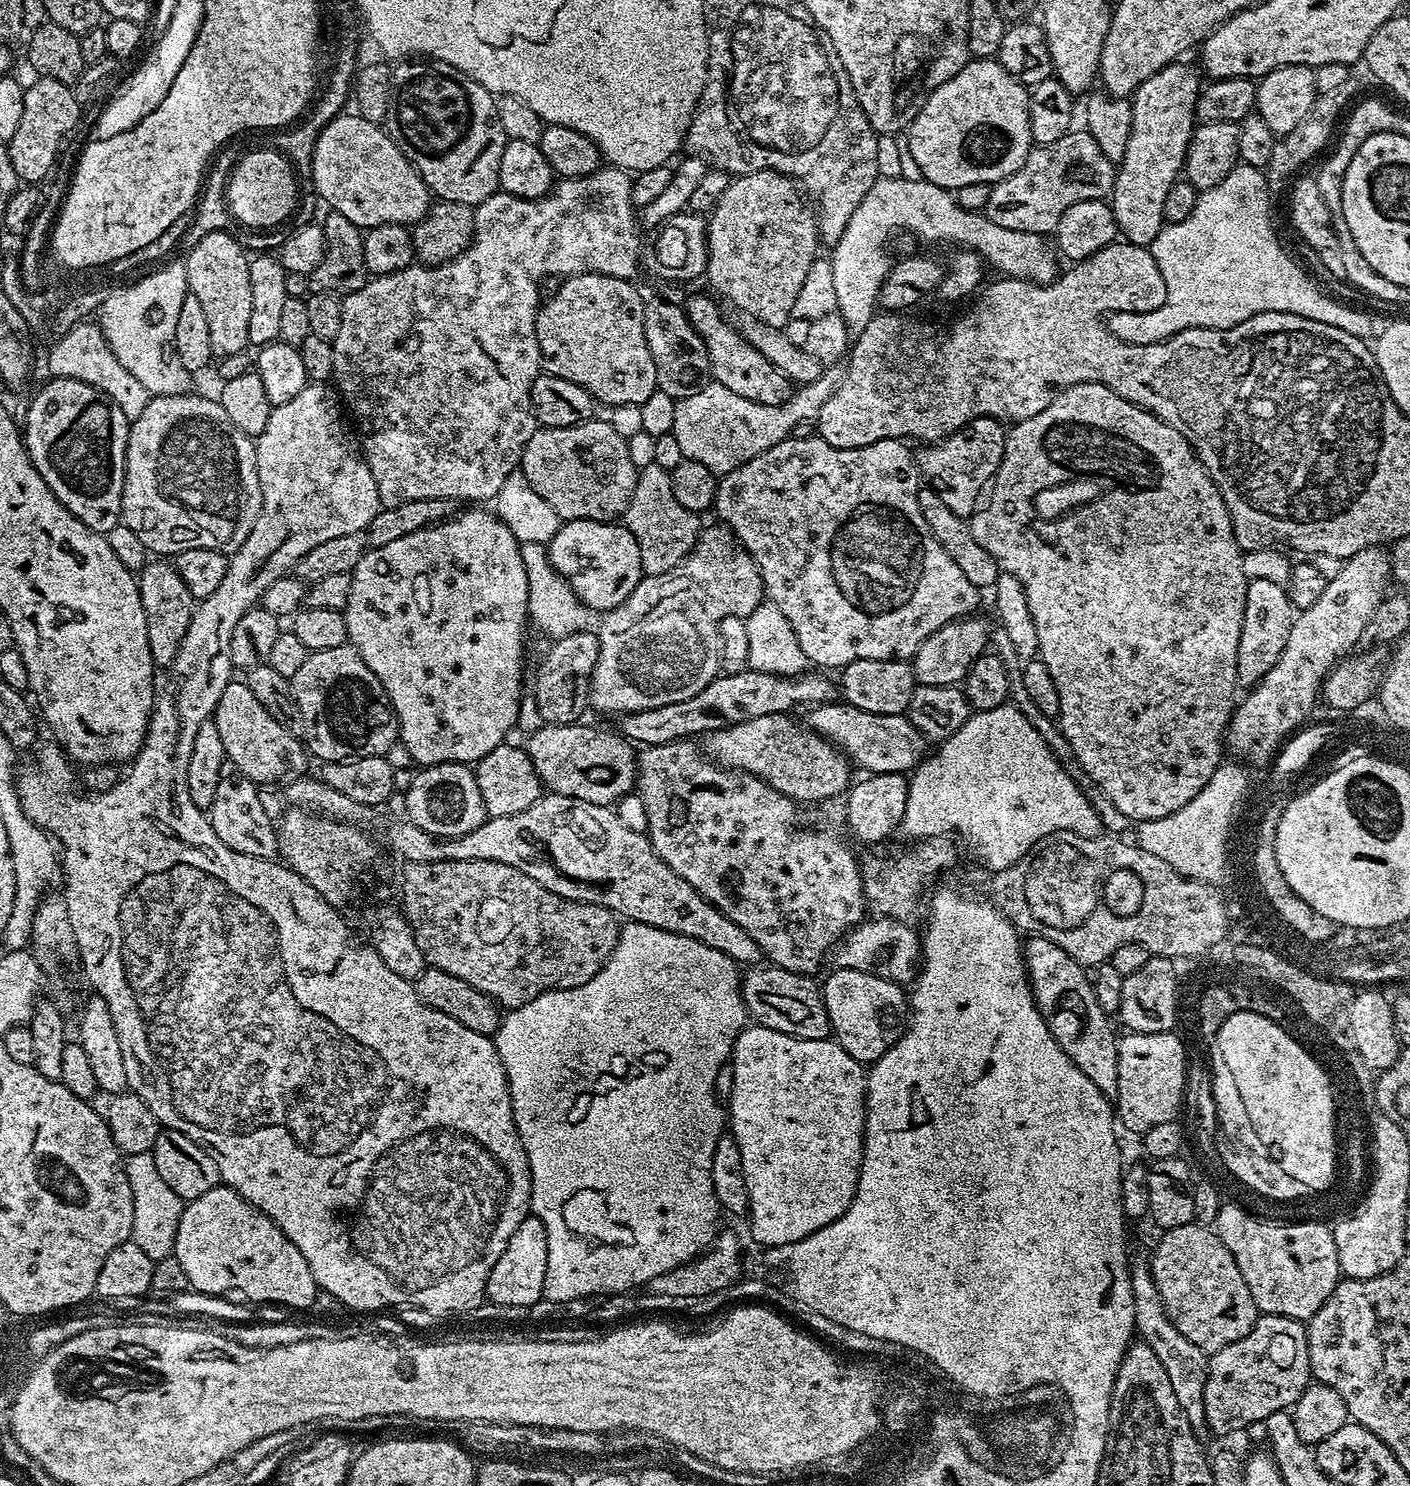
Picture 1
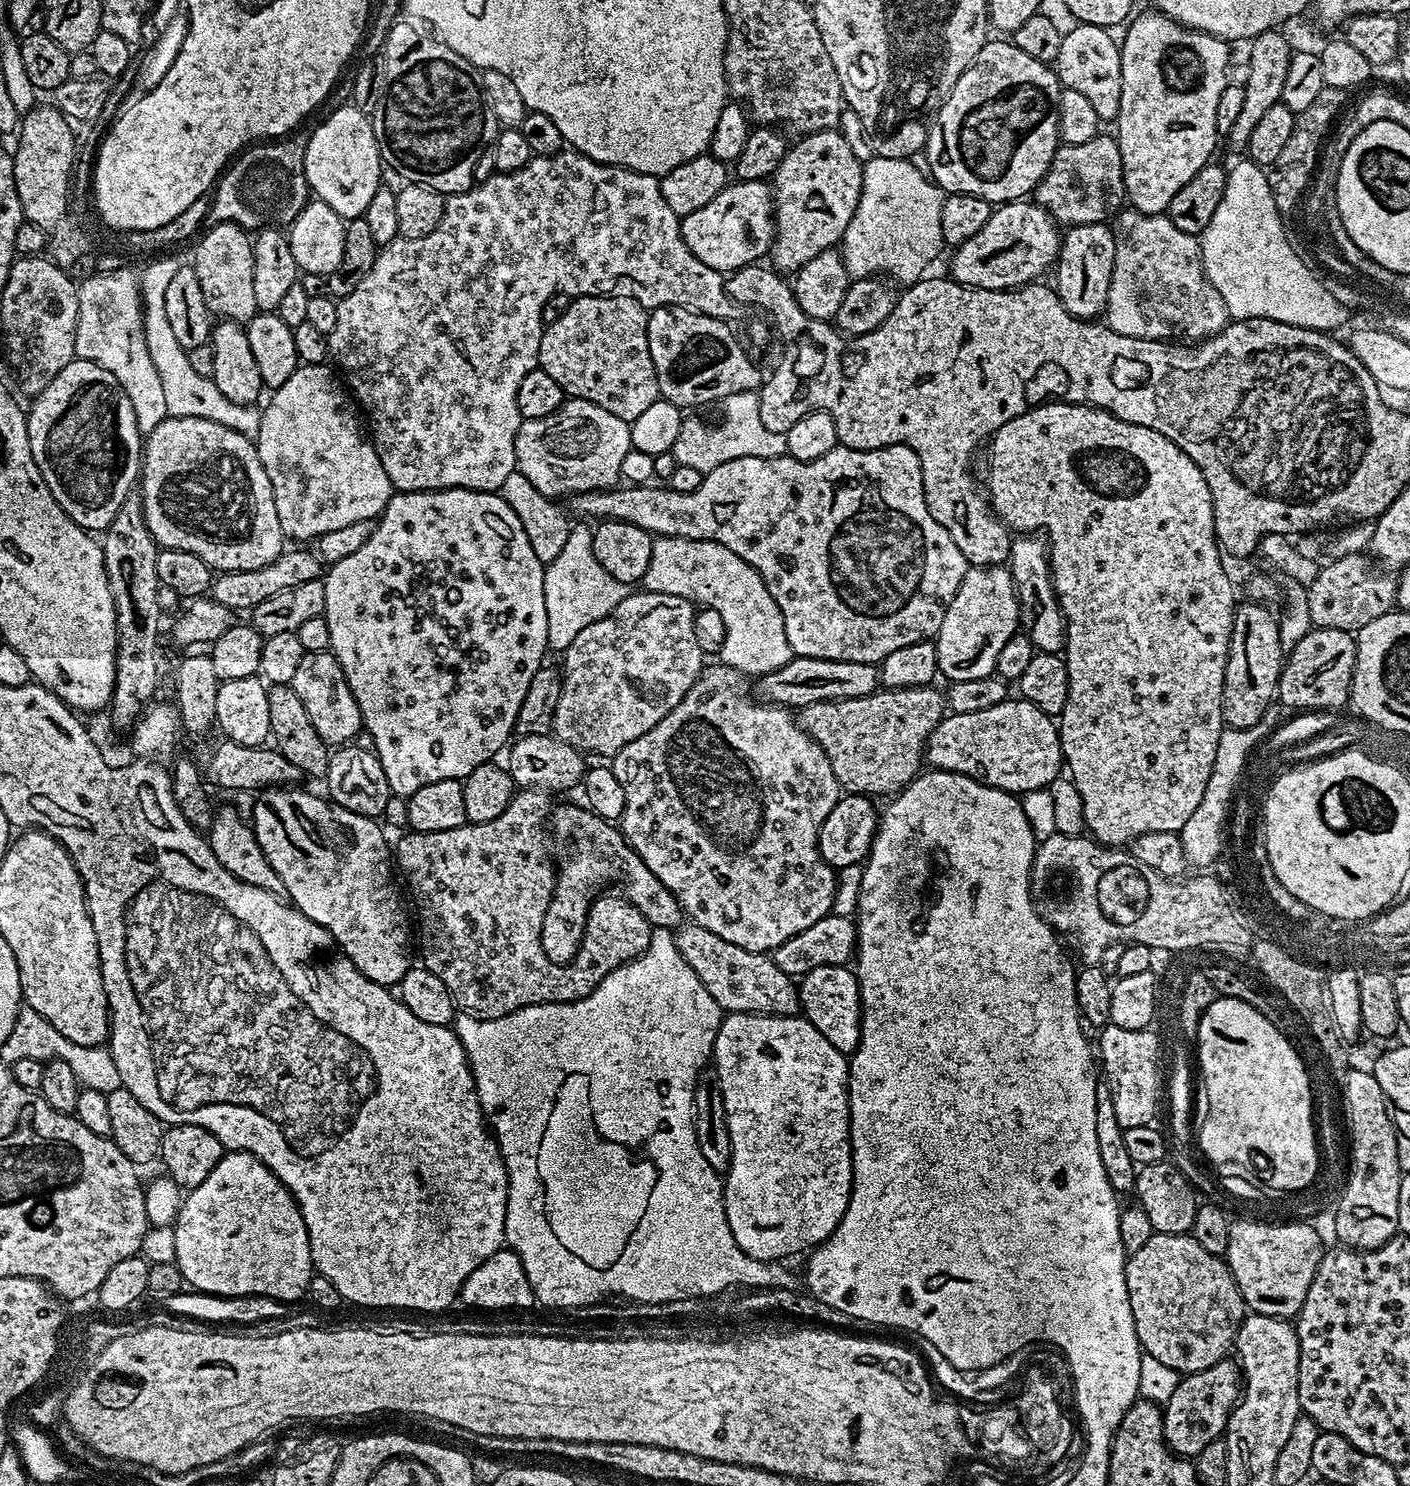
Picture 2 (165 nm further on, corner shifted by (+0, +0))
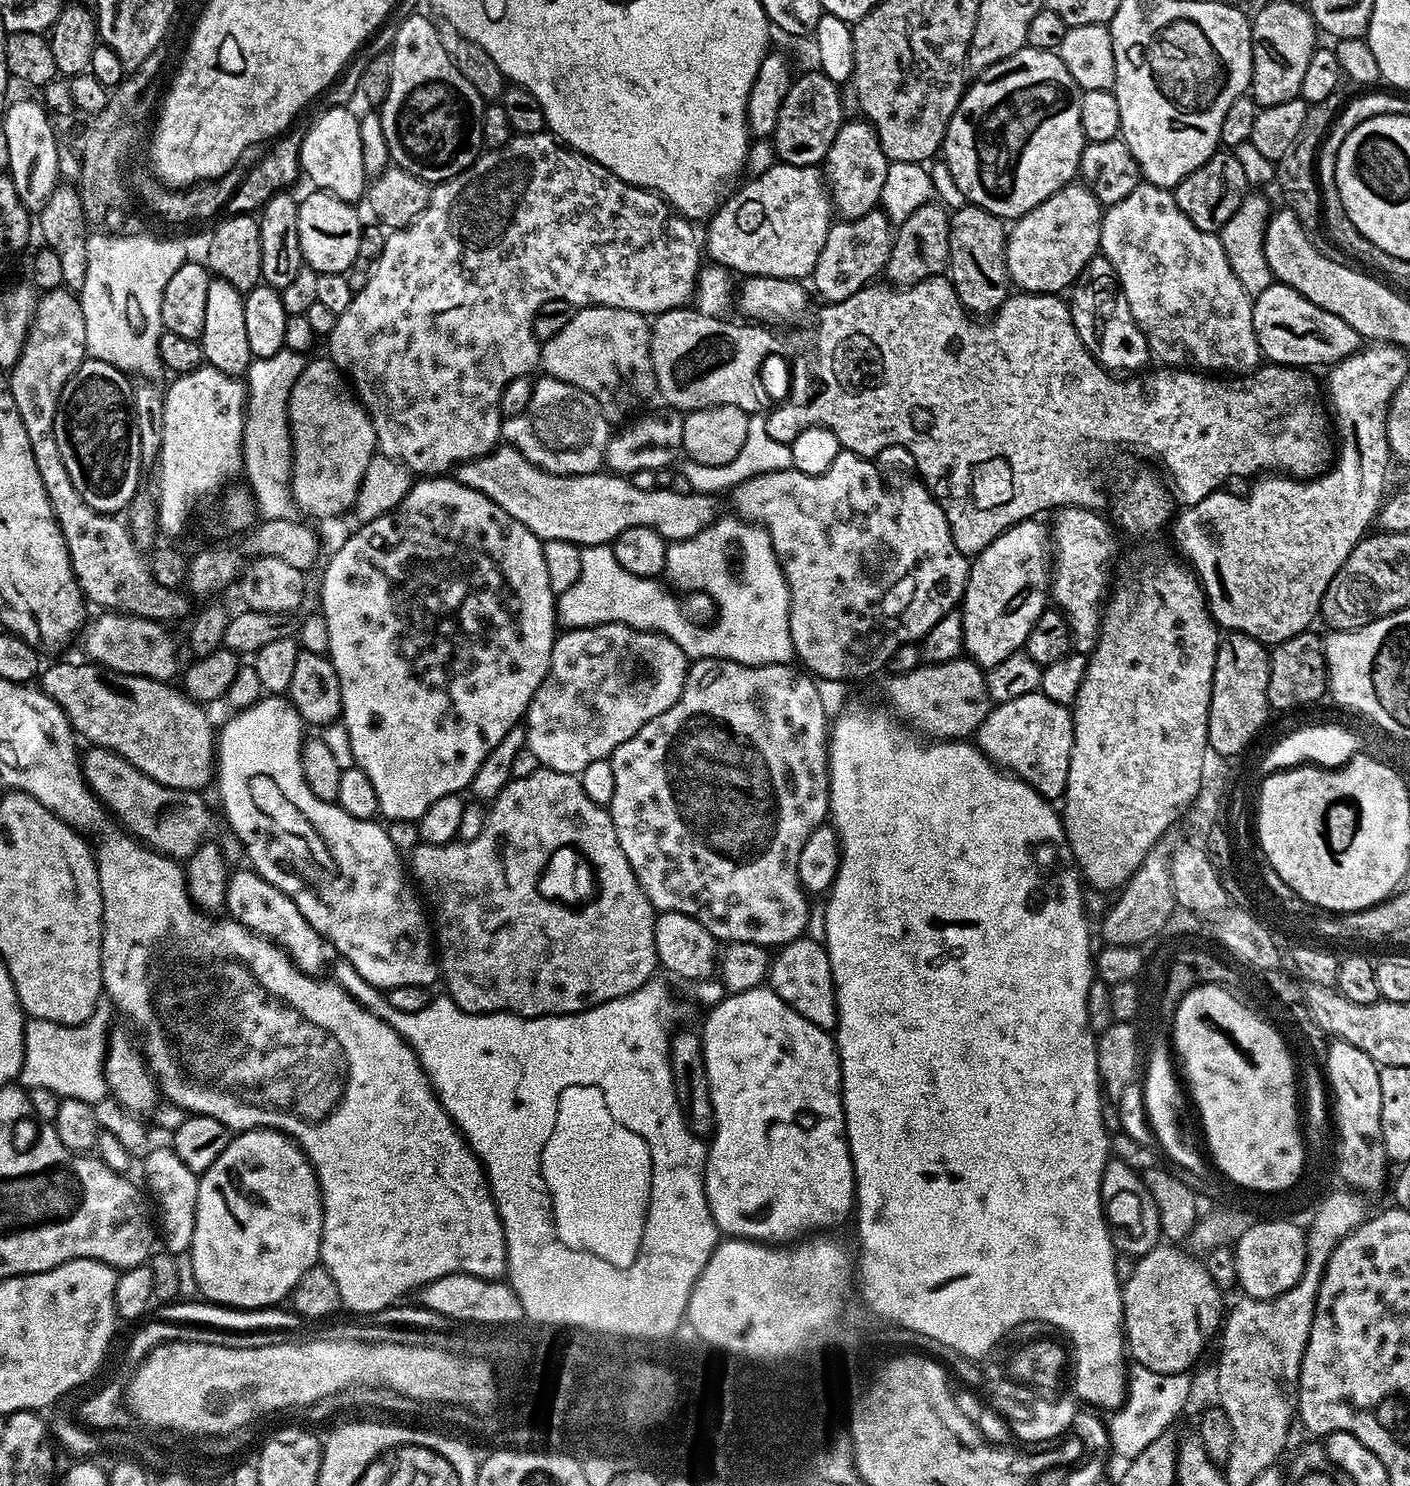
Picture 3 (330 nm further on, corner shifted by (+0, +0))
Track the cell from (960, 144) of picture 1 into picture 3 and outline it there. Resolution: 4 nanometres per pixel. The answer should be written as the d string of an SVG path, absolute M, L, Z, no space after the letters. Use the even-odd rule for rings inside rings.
M1027 46L1014 54L1010 54L1010 58L1002 58L1002 62L990 66L985 72L979 73L975 79L976 81L973 84L971 81L965 87L964 97L960 99L954 114L950 118L942 145L942 161L949 167L950 174L953 175L957 188L962 190L962 194L965 195L967 203L977 204L979 208L985 208L987 212L999 216L1005 222L1015 222L1030 210L1034 210L1034 206L1046 202L1046 198L1050 198L1055 192L1062 190L1067 184L1073 183L1077 179L1082 150L1086 143L1082 122L1080 121L1082 118L1080 93L1082 90L1074 82L1074 78L1070 78L1070 70L1066 70L1059 54Z

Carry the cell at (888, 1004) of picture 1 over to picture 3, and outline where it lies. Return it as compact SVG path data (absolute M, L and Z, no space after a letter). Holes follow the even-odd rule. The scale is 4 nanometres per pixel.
M801 938L783 945L780 952L771 957L768 965L767 987L789 1004L802 1018L814 1022L814 1026L825 1030L836 1027L836 991L830 970L828 949L819 939Z

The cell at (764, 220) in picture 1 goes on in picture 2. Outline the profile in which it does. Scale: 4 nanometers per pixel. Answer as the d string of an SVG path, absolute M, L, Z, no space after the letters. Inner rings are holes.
M833 130L830 132L809 132L801 135L797 144L793 143L787 154L782 158L782 162L778 166L778 170L770 178L770 187L772 190L772 199L774 201L774 239L770 249L770 264L775 271L781 274L795 274L802 266L806 266L806 262L810 262L810 258L814 258L817 254L822 254L827 248L836 248L841 243L846 234L846 226L850 226L850 218L854 218L854 210L858 210L858 202L862 194L862 174L864 173L864 165L861 157L856 157L856 152L852 149L852 144L843 136L843 131Z

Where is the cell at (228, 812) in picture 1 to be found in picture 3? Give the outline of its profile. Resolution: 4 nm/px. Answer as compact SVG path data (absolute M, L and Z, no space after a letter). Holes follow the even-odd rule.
M233 871L228 877L225 909L229 917L252 932L279 944L300 971L308 975L319 975L326 962L326 950L328 951L324 937L310 926L310 922L306 921L288 895L282 894L272 883L256 875L255 871L247 871Z

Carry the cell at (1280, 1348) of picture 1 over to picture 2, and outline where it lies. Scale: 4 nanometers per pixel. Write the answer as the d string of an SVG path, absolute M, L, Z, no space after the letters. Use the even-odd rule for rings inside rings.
M1232 1358L1219 1360L1206 1370L1189 1372L1163 1405L1164 1437L1177 1456L1195 1458L1210 1442L1225 1435L1230 1414L1242 1395L1242 1373Z

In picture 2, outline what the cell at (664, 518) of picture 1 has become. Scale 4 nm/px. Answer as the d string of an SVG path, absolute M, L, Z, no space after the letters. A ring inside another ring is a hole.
M656 536L642 584L649 592L687 596L697 605L713 608L724 623L724 645L720 648L719 663L743 672L749 678L759 678L765 672L778 670L794 659L790 642L786 642L786 626L778 602L770 598L766 582L762 582L754 566L742 562L734 550L726 550L726 546L717 540Z

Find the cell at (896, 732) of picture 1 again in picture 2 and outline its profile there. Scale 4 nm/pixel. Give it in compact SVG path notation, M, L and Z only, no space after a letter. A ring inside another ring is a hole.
M1009 698L986 710L973 710L970 714L952 712L934 726L926 745L926 760L933 769L942 772L957 772L989 784L1003 792L1023 794L1039 788L1047 789L1062 772L1064 755L1060 749L1060 729L1057 721L1047 716L1038 706L1023 698Z

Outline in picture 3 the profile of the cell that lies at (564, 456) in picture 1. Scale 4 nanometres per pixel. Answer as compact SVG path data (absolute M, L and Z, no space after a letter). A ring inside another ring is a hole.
M550 375L543 379L537 379L532 385L530 406L526 406L522 414L503 421L503 439L542 470L559 476L581 476L601 471L605 467L610 425L598 402L594 402L590 394Z

